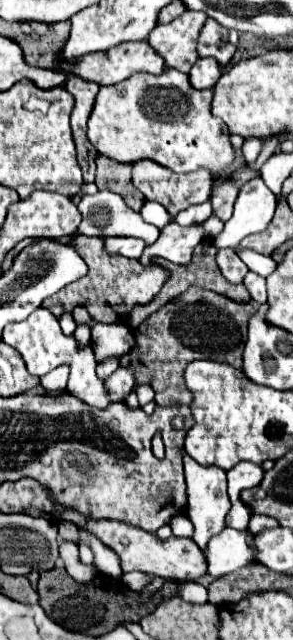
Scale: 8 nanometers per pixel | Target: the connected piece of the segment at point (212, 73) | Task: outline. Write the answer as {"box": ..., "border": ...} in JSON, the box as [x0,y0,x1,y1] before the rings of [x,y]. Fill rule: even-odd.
{"box":[189,57,221,89],"border":[[[207,57],[207,59],[197,59],[195,65],[191,67],[189,71],[189,77],[191,77],[191,85],[197,87],[197,89],[209,89],[217,83],[221,75],[221,67],[219,63],[215,63],[215,59]]]}

